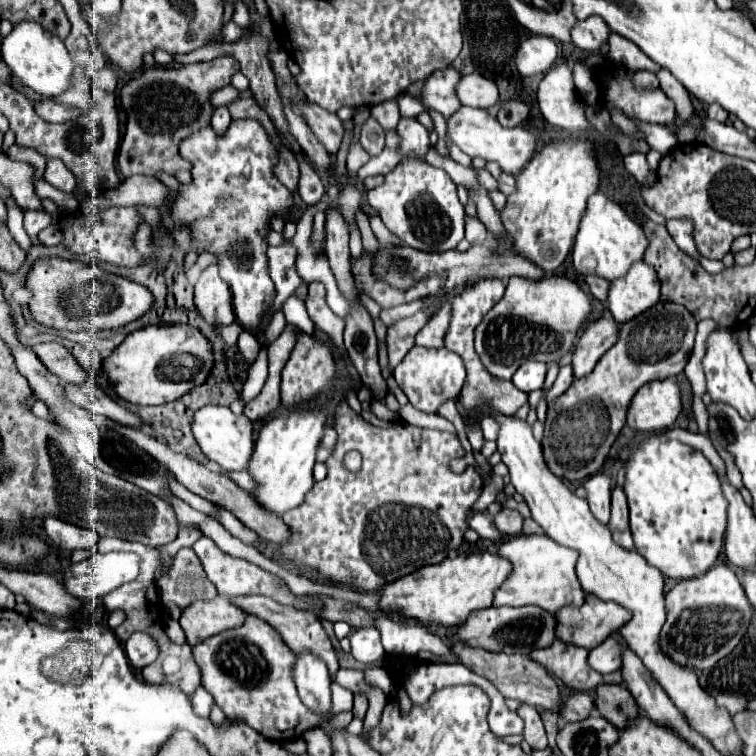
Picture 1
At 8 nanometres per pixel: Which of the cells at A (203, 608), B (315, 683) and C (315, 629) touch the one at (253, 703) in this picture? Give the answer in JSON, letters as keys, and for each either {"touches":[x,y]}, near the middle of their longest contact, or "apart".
{"A":{"touches":[221,631]},"B":{"touches":[299,694]},"C":{"touches":[275,629]}}

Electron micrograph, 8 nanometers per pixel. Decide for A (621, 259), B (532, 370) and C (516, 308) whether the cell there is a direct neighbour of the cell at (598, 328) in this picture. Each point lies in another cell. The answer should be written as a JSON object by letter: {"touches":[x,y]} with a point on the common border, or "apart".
{"A":"apart","B":"apart","C":{"touches":[578,335]}}

